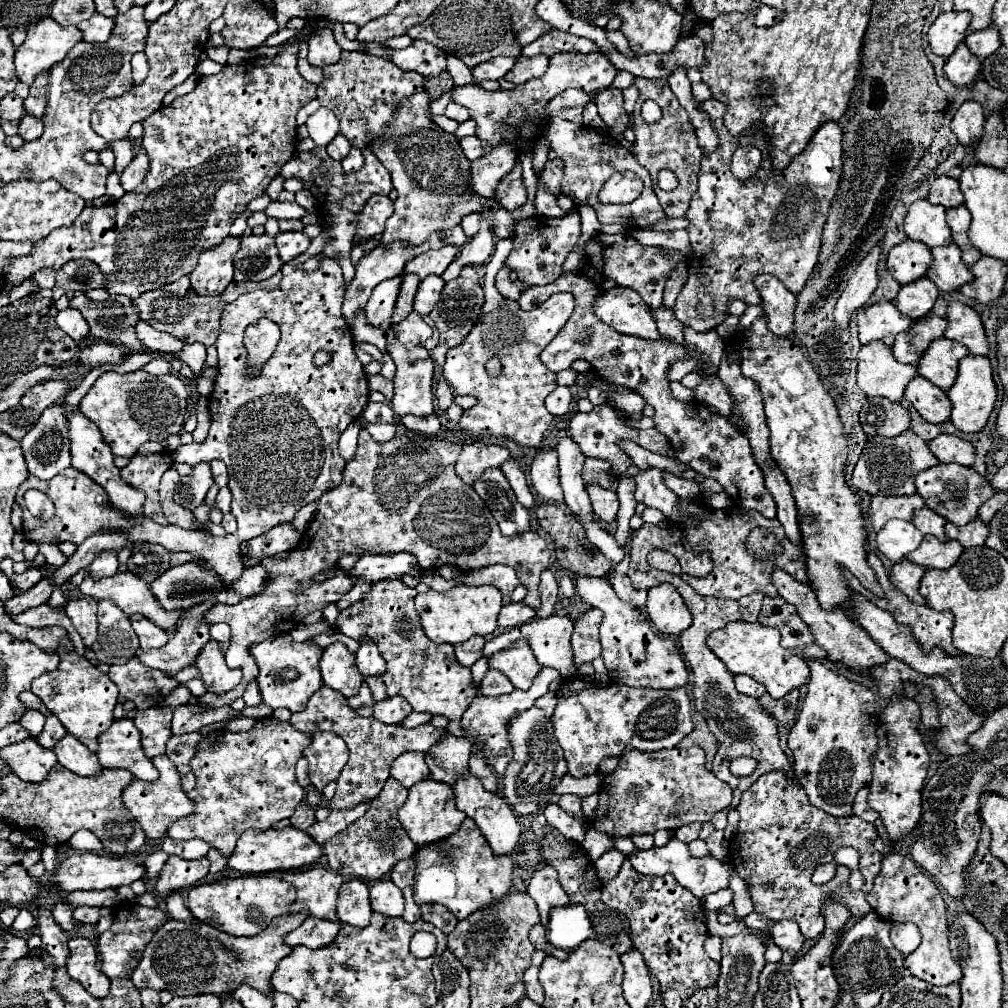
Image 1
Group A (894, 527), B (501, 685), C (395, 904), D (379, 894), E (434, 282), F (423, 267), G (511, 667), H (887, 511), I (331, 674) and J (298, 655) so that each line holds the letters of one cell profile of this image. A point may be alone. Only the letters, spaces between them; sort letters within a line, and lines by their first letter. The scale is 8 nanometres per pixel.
A
B
C D
E
F
G
H
I
J

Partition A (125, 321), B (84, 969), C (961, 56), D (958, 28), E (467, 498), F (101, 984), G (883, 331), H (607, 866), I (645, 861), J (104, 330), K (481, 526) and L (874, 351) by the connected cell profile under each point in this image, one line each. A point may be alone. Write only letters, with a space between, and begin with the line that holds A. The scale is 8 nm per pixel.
A J
B F
C
D
E K
G
H
I
L

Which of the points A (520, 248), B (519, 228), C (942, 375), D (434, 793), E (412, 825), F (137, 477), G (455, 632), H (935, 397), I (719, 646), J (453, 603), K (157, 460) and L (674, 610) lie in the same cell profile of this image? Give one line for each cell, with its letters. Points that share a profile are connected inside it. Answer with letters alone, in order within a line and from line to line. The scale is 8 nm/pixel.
A B
C
D E
F K
G J
H
I
L

